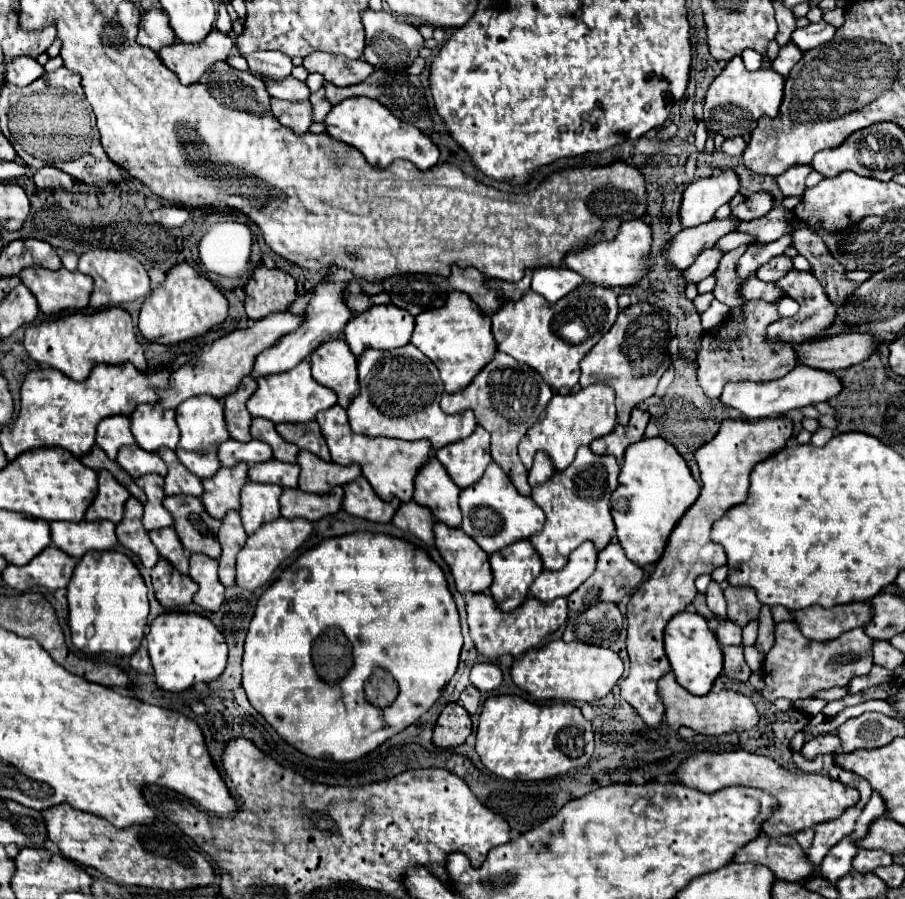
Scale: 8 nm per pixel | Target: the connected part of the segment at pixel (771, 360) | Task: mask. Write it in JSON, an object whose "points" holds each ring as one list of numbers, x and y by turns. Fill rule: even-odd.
{"points":[[764,301,744,303,740,309,742,319,724,319,720,325,702,333,700,351,696,357,698,363,698,383,710,399,718,399,722,387,730,381,774,381,784,377,796,367,796,353,790,343,770,341,766,327,780,319,776,305]]}

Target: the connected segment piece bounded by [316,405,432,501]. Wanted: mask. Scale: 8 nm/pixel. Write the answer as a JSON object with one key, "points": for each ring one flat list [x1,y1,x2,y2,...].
{"points":[[340,405,320,411,316,415,316,421,322,429,322,435,328,443,334,463,338,463,338,465,358,463,362,467,362,475,370,481,376,495,380,495,380,499,384,499,384,501,392,501,394,497,400,501,412,499,414,477,416,477,418,469,424,465,424,461,428,459,428,455,432,453,432,445,428,443,428,439,418,439,418,441,408,443,408,441,398,441,398,439,388,439,388,437,356,435,348,425,346,409,342,409]]}

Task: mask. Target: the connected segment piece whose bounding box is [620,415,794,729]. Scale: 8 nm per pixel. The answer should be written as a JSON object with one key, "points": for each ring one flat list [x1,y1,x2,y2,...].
{"points":[[782,415,780,417,766,417,762,421,724,419,724,423,720,425,718,435,712,441,708,441,706,445,702,445,694,453,698,469,700,469,700,479,702,479,700,497,696,499,696,503,686,511,686,515,674,527,662,559,656,563,654,573,632,595,632,599,628,603,628,611,626,611,626,617,628,617,628,639,626,639,626,643,628,643,628,657,630,657,630,673,628,673,628,677,620,685,620,695,622,695,622,699,626,703,630,703,638,711,638,715,644,719,644,723,648,727,652,727,652,729,656,729,660,725,662,717,664,717,664,703,662,703,662,699,658,695,658,679,662,675,670,673,670,661,668,661,668,657,664,653,664,639,662,639,664,627,666,627,666,623,678,611,684,611,692,603,692,599,696,597,696,593,698,593,696,585,694,585,696,577,712,573,714,567,720,567,720,565,726,563,724,549,710,541,712,523,716,519,720,519,730,507,740,505,740,503,746,501,748,487,750,487,750,473,756,467,756,463,762,463,764,459,776,455,776,451,782,451,786,447,786,441,792,437,792,433,794,433,792,419,790,417,782,417]]}

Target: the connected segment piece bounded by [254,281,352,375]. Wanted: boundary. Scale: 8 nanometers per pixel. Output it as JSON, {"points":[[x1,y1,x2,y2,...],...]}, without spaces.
{"points":[[322,281,318,285,314,285,314,295,310,299,310,303,306,305,304,309,304,321,302,325,296,329,296,331,290,331,288,335,284,335,284,339,276,341,272,347,268,347,268,351,262,351,258,357,256,357,256,363,254,363,254,371,258,375,272,375,272,373,282,373,282,371,288,371,292,369,294,365,298,365,300,361,308,359,308,355,320,345,324,343,330,335,334,333,340,333,344,329,344,325,348,323,348,319,352,317,352,311,350,307,346,307,344,303,344,297,342,293,346,291,348,287,348,281,342,281,342,283,336,283,336,281]]}

